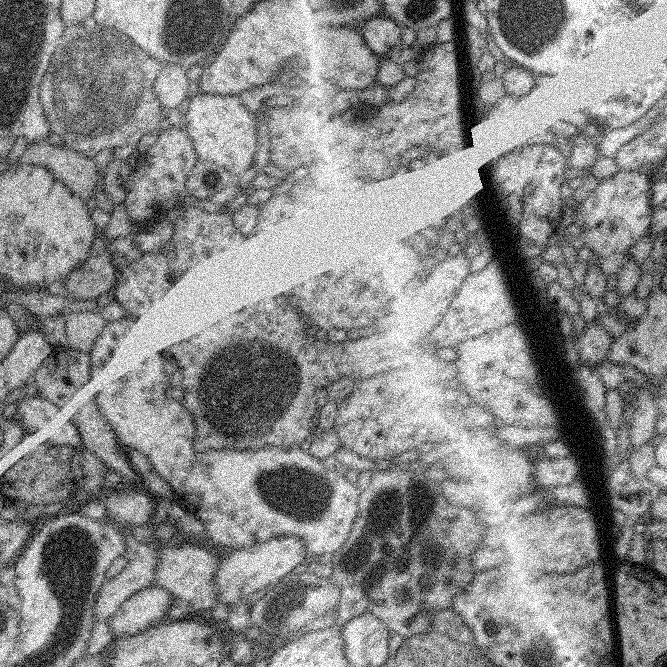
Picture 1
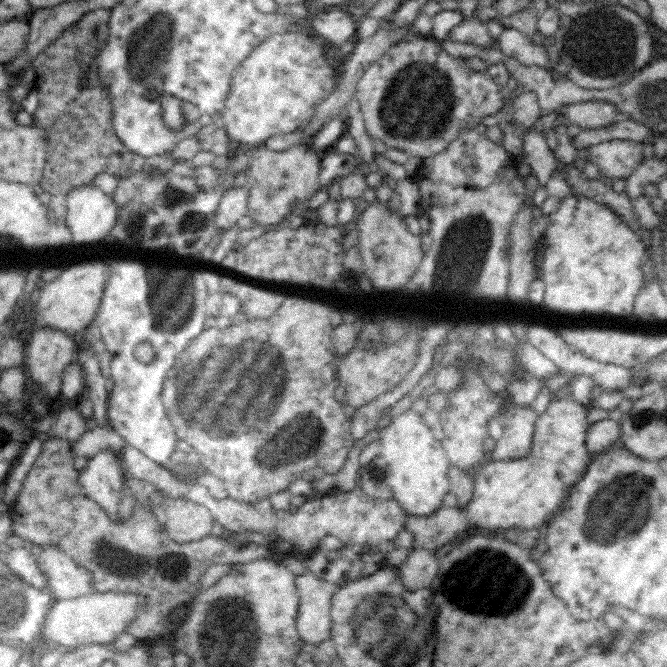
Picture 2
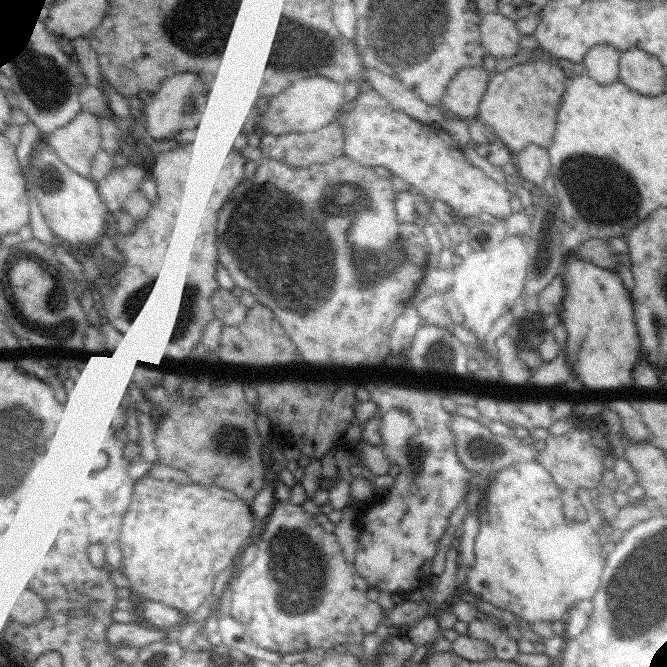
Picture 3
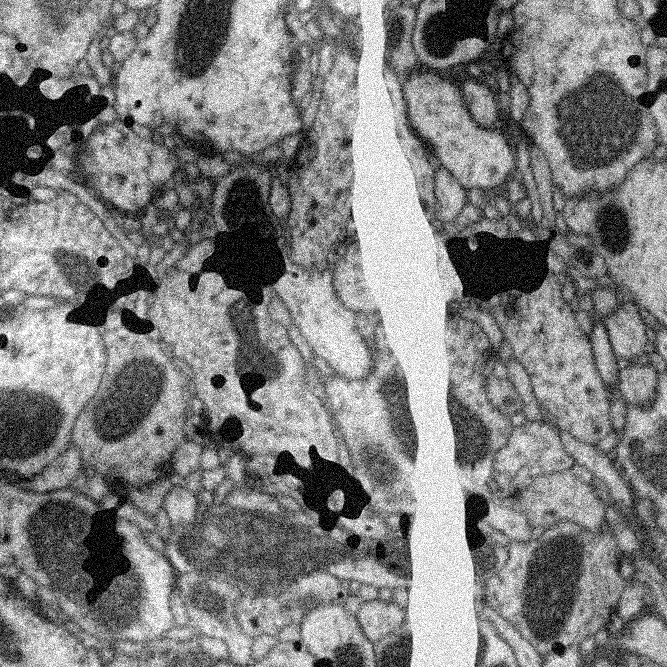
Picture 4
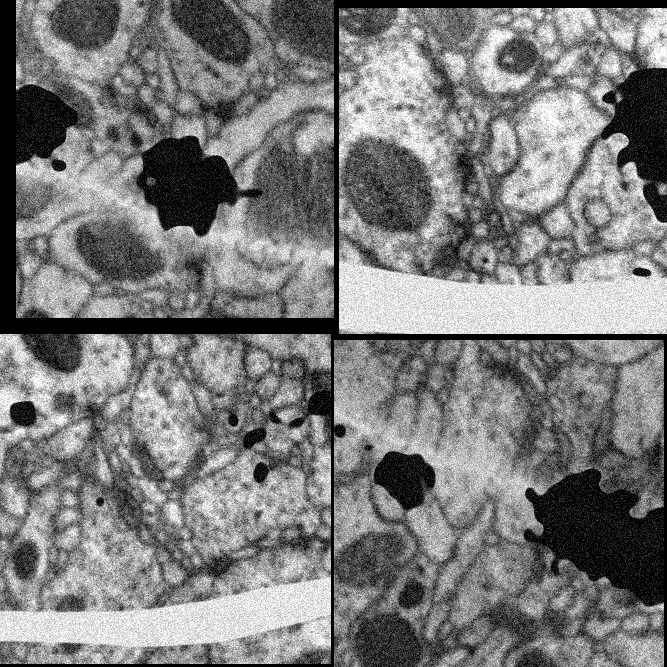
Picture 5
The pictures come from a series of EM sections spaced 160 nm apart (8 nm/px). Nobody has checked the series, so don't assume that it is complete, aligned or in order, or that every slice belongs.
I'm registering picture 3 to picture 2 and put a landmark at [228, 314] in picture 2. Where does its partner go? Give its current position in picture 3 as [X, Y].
[251, 319]

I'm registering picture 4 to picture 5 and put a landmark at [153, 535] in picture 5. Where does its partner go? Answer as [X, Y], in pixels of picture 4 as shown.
[152, 261]

